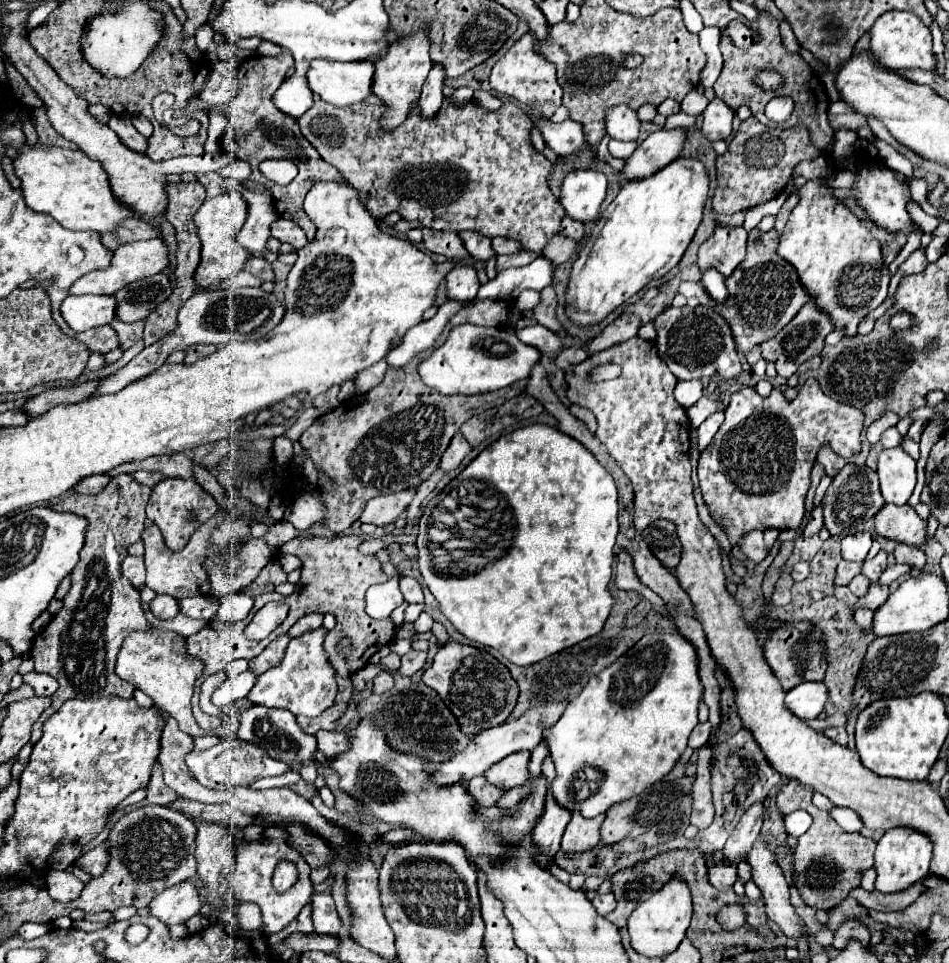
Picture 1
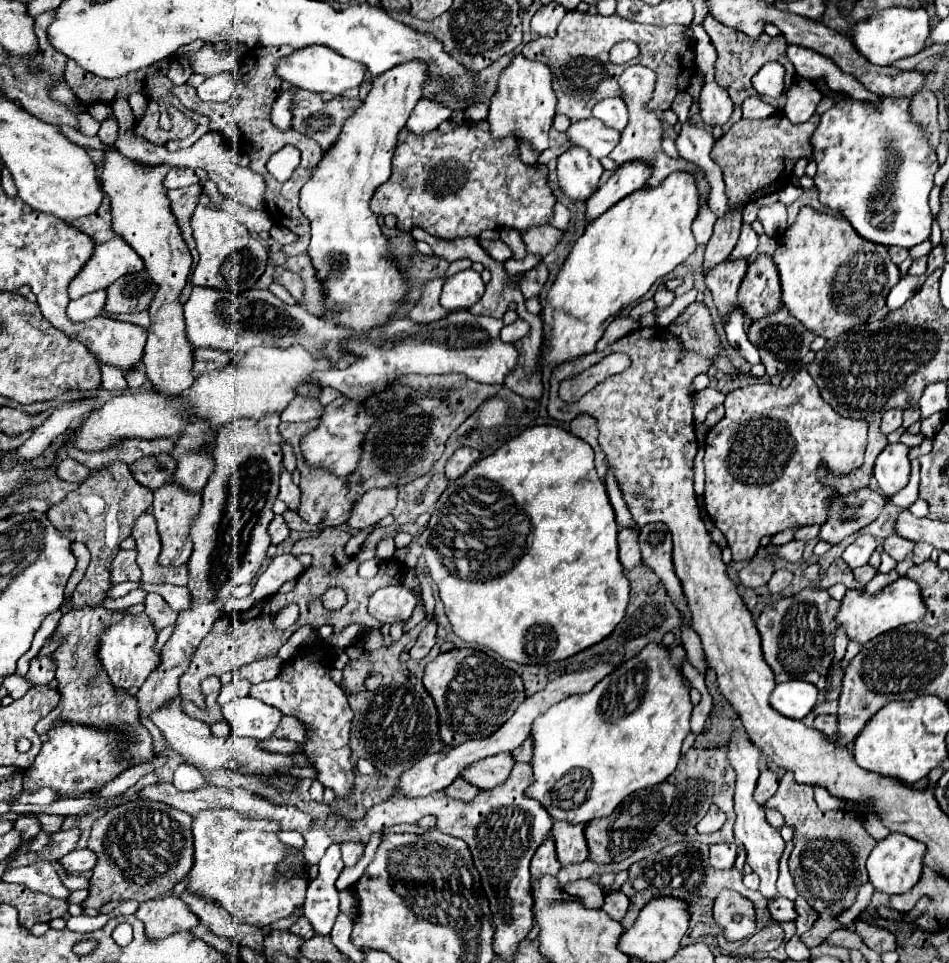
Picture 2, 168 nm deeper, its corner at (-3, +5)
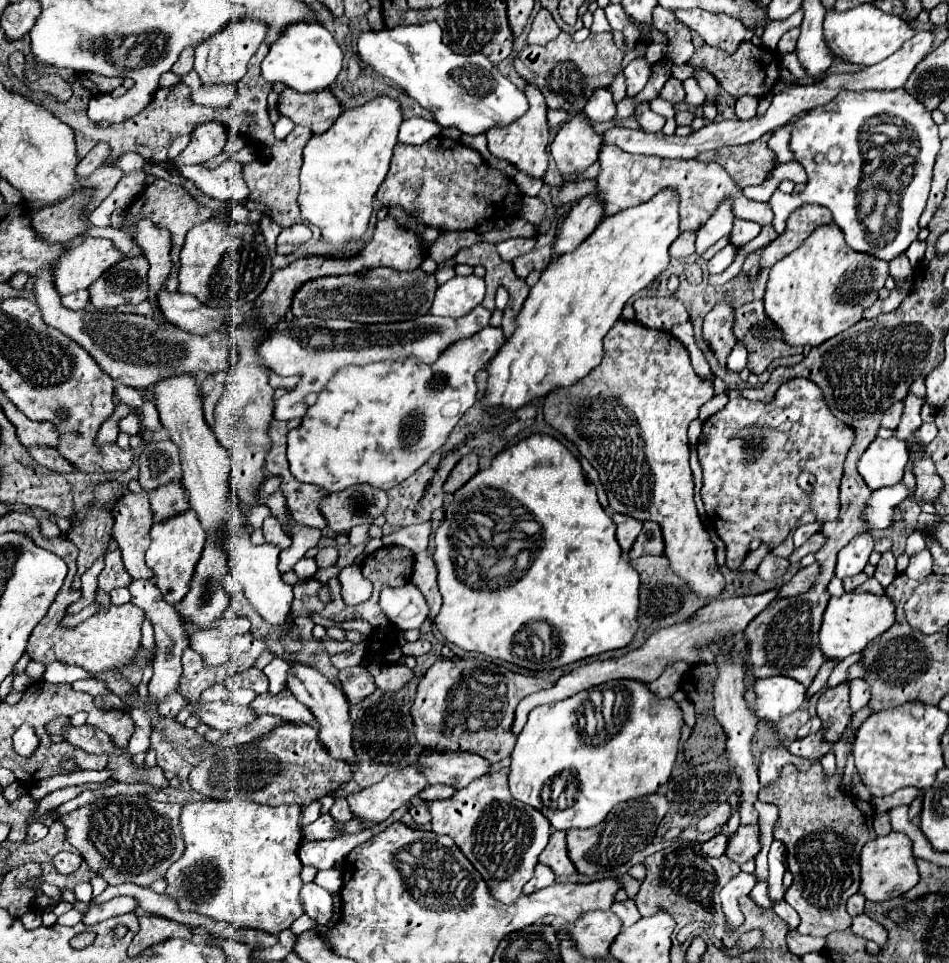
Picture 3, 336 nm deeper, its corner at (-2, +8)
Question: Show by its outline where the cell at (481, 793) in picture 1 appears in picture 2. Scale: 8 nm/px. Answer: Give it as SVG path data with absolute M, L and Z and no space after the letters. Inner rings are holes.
M456 778L456 782L452 782L446 790L446 796L450 798L456 798L456 800L464 800L464 802L470 802L478 792L478 788L474 788L470 782L466 782L464 778Z

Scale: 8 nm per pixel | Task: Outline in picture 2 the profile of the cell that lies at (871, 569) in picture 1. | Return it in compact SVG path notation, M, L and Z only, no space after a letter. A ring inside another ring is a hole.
M864 564L862 568L856 568L856 570L854 570L854 576L856 576L856 580L858 580L860 584L868 584L868 582L874 578L876 572L878 572L878 568L874 568L874 566L870 566L870 564Z

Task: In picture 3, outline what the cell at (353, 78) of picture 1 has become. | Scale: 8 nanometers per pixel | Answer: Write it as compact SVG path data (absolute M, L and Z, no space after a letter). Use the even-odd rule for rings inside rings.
M293 23L271 43L269 53L261 61L261 77L269 83L281 81L291 89L311 93L327 89L339 75L341 63L343 51L325 27L321 27L319 23Z

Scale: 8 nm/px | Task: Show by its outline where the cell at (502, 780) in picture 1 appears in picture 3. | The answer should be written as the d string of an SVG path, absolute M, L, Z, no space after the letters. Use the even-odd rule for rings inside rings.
M445 751L421 755L417 759L417 767L421 767L431 785L443 783L455 789L463 789L473 779L479 779L489 771L489 761L475 753Z

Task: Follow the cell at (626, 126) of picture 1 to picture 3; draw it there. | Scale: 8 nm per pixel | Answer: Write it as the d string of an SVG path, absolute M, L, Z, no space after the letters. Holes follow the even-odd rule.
M599 89L585 105L585 115L589 121L611 121L617 113L617 105L613 103L609 89Z

